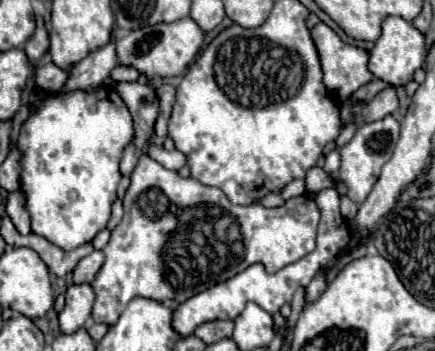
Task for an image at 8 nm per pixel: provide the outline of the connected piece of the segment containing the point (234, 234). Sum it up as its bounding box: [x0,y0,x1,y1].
[91,153,319,325]

